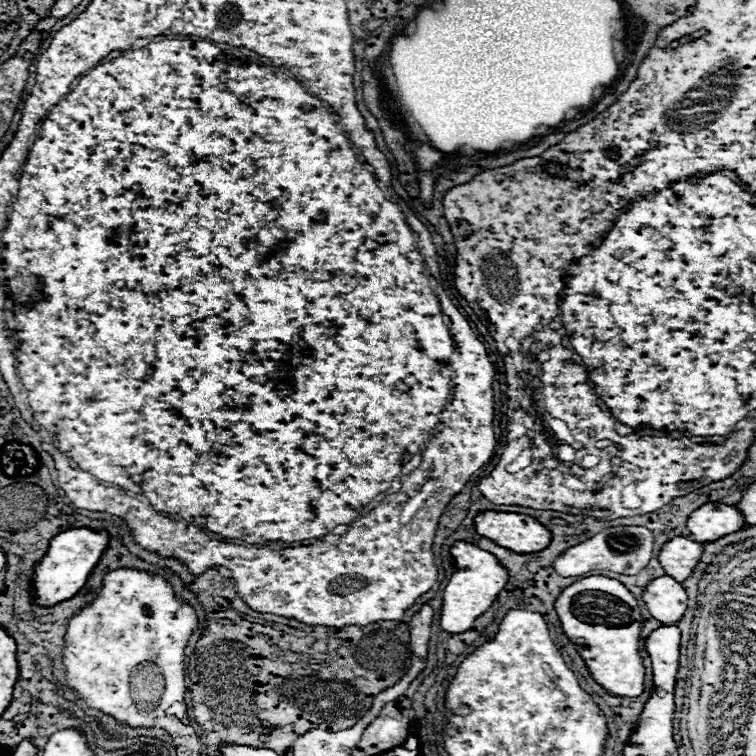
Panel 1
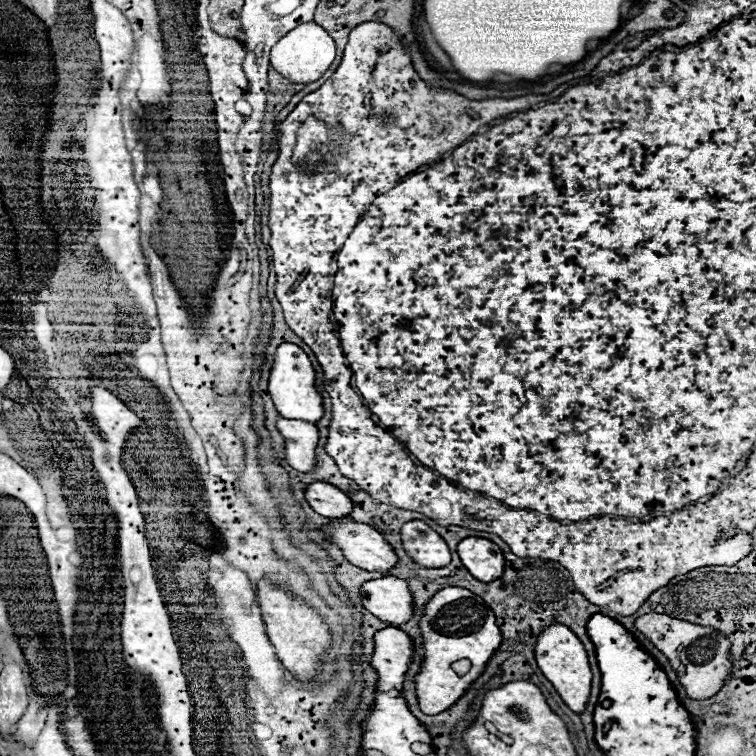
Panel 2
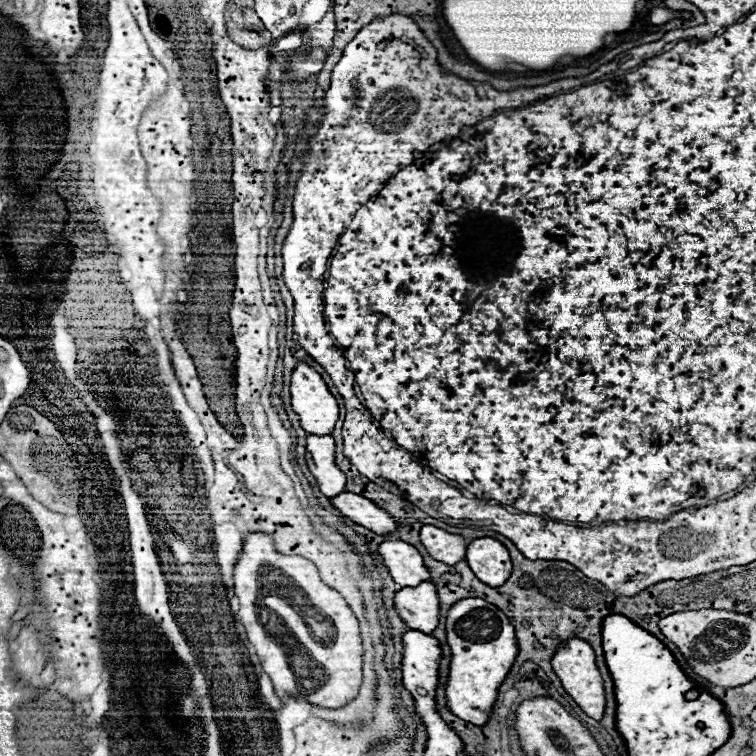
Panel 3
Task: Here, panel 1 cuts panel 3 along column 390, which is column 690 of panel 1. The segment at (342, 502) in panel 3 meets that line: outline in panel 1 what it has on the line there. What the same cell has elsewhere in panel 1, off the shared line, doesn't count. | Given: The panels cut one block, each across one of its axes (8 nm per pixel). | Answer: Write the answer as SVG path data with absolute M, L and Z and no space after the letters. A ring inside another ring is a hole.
M712 502L692 512L686 526L696 542L714 542L726 534L748 528L748 522L734 506Z

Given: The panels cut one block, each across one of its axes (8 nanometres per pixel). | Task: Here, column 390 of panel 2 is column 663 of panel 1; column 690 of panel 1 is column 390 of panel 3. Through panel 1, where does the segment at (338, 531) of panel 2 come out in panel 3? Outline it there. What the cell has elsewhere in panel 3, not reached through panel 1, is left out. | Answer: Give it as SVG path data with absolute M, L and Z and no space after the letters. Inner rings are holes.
M384 540L378 546L390 576L400 586L418 586L418 582L430 582L430 572L424 566L420 552L402 540Z

